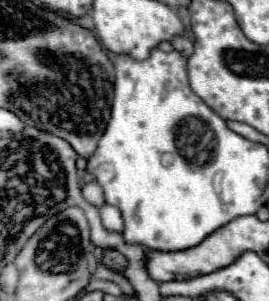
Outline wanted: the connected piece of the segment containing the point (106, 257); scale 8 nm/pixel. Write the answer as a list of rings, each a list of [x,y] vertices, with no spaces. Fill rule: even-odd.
[[[103,251],[103,263],[113,271],[121,271],[125,265],[125,257],[117,251]]]

